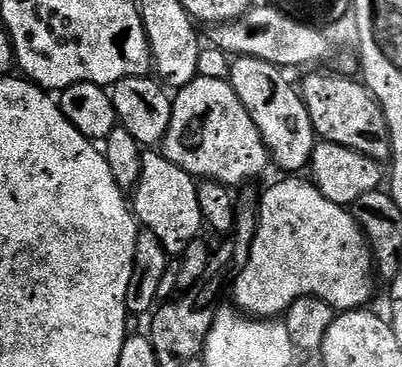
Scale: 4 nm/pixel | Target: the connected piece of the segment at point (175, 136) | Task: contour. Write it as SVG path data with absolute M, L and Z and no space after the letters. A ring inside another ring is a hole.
M200 76L178 87L171 104L171 119L161 143L161 152L177 164L177 168L189 172L192 178L220 182L232 188L254 183L251 181L261 177L267 166L272 165L261 132L257 124L253 124L253 116L249 116L245 104L241 104L226 77Z

